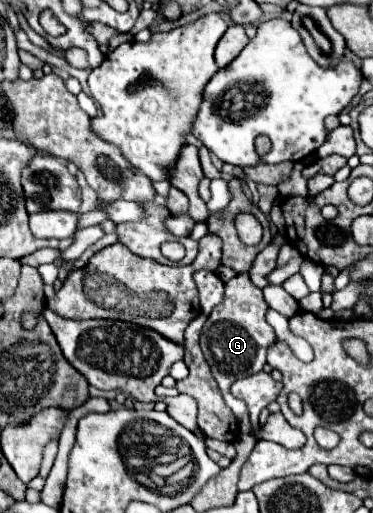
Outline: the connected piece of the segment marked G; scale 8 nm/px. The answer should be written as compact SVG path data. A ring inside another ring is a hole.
M247 272L225 282L225 300L213 308L201 332L201 350L221 390L229 390L235 380L257 374L265 366L265 352L275 342L275 330L265 320L267 308L263 292L249 282Z

